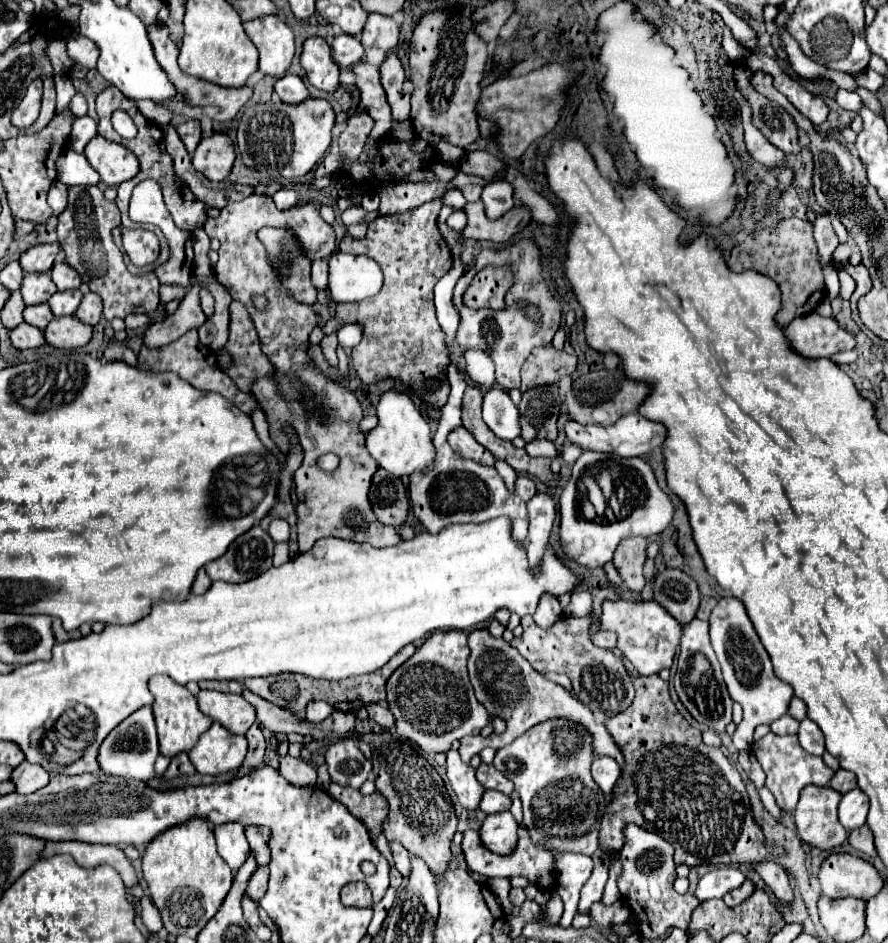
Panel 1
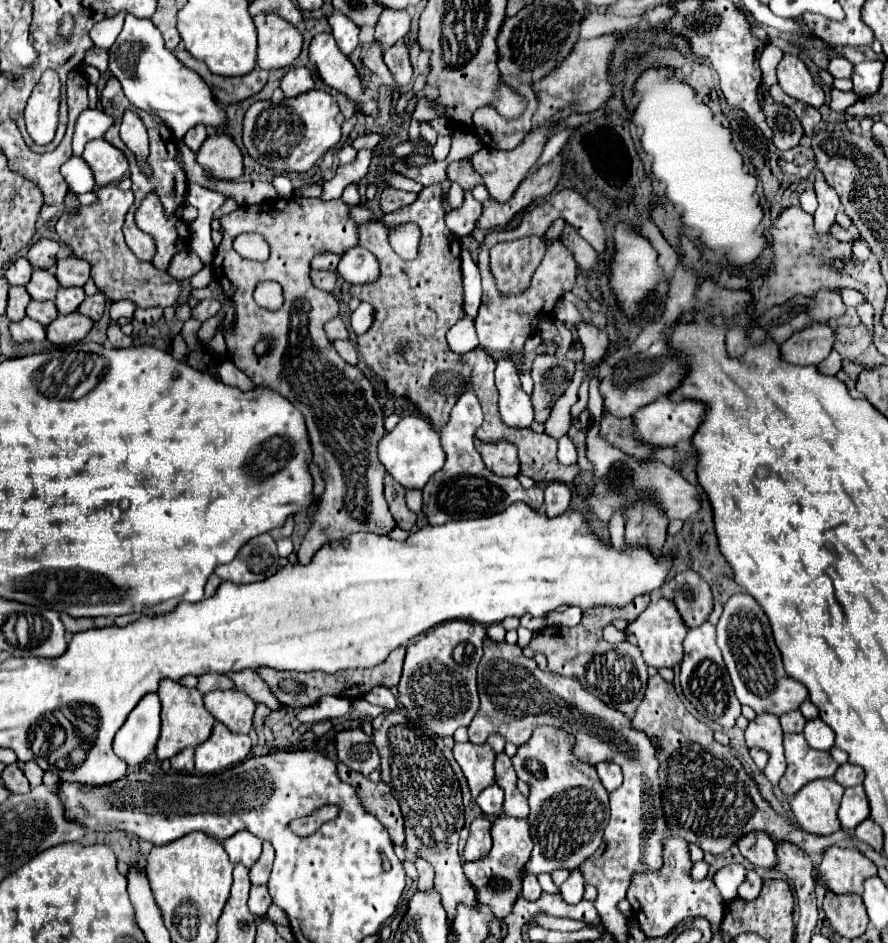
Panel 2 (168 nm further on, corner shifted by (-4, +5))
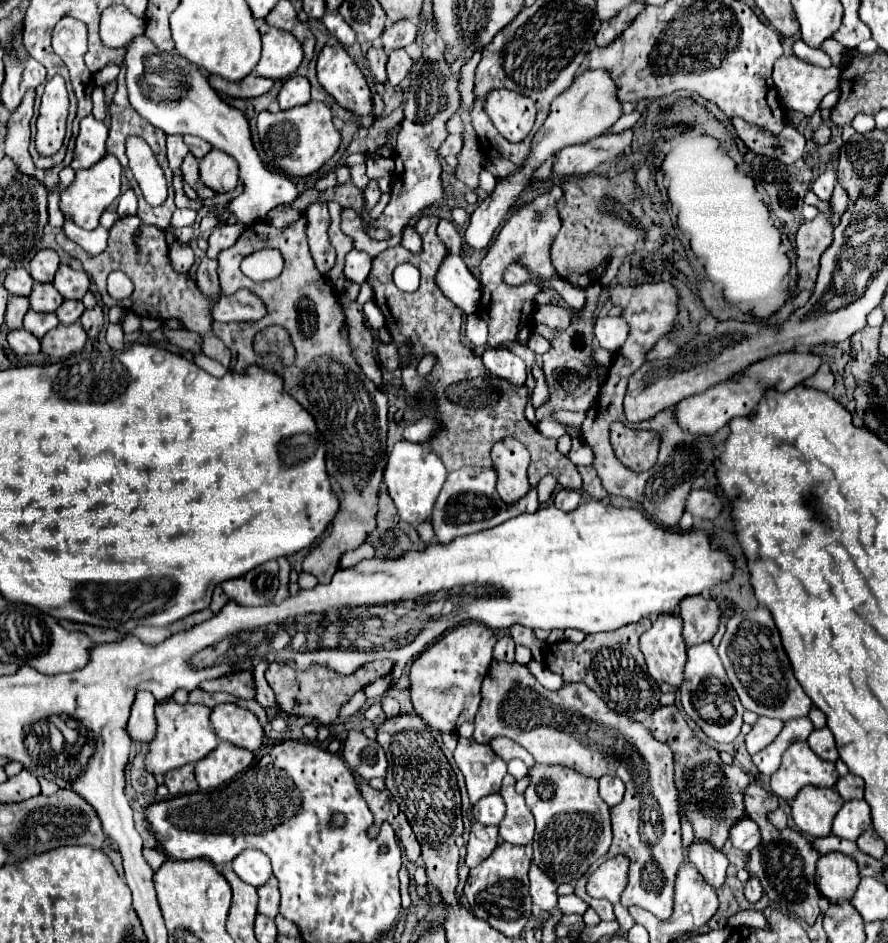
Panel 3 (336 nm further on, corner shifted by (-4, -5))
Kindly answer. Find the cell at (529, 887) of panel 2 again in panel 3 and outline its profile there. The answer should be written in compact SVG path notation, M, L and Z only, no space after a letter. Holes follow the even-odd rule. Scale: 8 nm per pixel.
M530 866L530 896L534 906L538 906L542 912L550 912L556 908L558 894L556 894L556 884L536 866Z

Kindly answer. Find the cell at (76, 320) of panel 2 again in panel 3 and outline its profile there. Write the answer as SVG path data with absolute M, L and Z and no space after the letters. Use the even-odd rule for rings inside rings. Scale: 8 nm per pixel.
M80 322L64 326L58 324L54 330L50 330L40 342L42 342L42 352L48 354L50 358L66 358L74 352L80 352L86 344L86 334Z

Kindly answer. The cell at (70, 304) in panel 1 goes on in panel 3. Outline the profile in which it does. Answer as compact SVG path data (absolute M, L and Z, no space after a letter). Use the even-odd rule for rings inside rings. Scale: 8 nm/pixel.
M64 300L64 302L60 304L60 308L56 310L56 316L58 316L58 320L60 320L64 326L70 326L70 324L74 324L74 322L80 320L80 314L82 314L84 310L86 310L86 308L84 308L82 302L68 302L68 300Z

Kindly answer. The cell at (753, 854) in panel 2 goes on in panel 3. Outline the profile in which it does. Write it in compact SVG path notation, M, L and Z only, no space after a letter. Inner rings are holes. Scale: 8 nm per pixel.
M742 820L732 828L730 834L730 842L734 844L734 848L738 848L744 854L750 854L758 844L760 844L762 836L760 836L760 828L754 820Z

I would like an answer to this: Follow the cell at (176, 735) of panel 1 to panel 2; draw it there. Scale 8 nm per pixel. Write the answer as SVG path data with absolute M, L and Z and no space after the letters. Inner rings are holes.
M160 680L160 688L158 688L158 696L162 700L162 734L158 738L158 744L154 748L156 758L168 760L174 754L178 754L184 748L196 748L198 744L206 742L212 728L214 728L214 718L212 714L204 708L202 702L202 694L196 688L186 688L180 682L174 680Z

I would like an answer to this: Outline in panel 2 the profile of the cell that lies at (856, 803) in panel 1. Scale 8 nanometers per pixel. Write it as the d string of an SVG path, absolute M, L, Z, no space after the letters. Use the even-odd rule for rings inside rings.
M852 786L846 788L840 810L838 810L838 818L842 822L842 828L852 830L856 828L860 822L864 822L870 814L870 806L868 806L868 798L864 794L862 786Z

